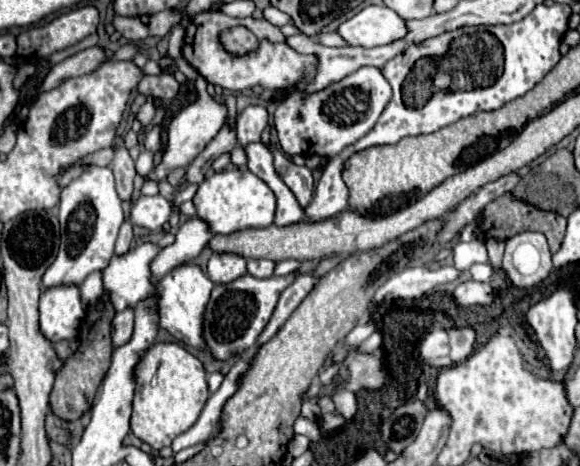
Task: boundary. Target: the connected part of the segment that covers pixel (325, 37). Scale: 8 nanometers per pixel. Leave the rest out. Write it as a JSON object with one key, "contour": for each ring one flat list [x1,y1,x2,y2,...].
{"contour":[[321,32,317,36,317,40,321,44,325,44,325,46,345,46,345,40,339,34,335,34,335,32]]}

